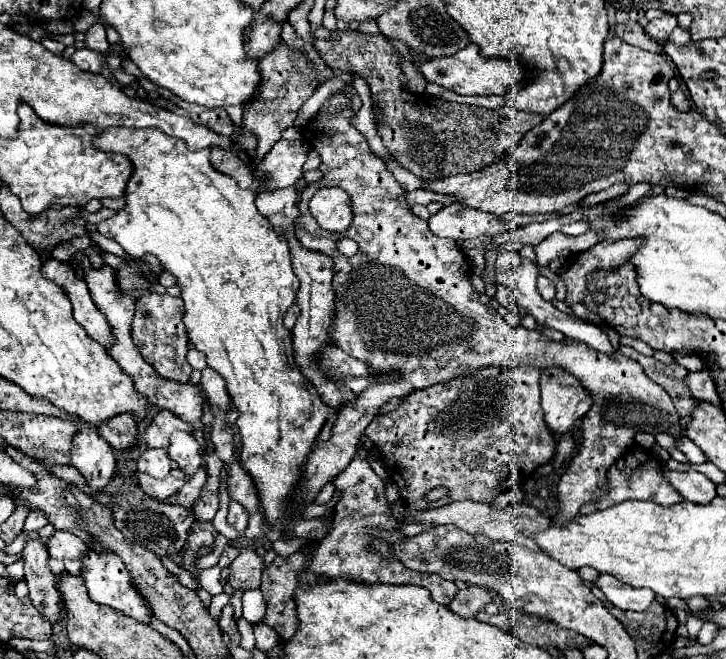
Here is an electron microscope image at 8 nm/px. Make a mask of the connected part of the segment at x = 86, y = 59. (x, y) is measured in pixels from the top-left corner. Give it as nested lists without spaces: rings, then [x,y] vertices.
[[[81,48],[81,50],[77,50],[73,56],[71,56],[71,60],[81,68],[81,70],[85,70],[85,72],[101,72],[101,66],[105,64],[105,56],[103,54],[97,54],[97,52],[93,52],[93,50],[89,50],[89,48]]]

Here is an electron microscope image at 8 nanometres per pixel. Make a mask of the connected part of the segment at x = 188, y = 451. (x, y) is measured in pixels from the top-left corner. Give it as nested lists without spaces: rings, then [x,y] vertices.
[[[175,432],[171,436],[171,446],[167,448],[167,454],[171,460],[177,462],[177,466],[185,472],[185,476],[193,476],[193,472],[197,472],[197,468],[203,464],[199,452],[201,446],[191,434]]]

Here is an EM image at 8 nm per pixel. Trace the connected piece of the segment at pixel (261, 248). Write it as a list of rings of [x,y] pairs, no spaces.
[[[107,128],[105,132],[101,132],[97,136],[97,142],[95,146],[99,150],[109,150],[109,152],[119,152],[119,154],[127,154],[129,160],[133,162],[133,176],[131,176],[125,193],[125,208],[117,212],[117,216],[109,218],[109,220],[103,220],[97,224],[97,230],[119,242],[123,246],[123,250],[133,256],[133,258],[139,258],[139,256],[145,256],[145,254],[153,254],[159,258],[159,262],[163,264],[163,270],[165,272],[171,272],[175,278],[177,278],[177,286],[181,286],[181,292],[183,292],[183,302],[185,302],[185,326],[187,326],[187,332],[189,332],[189,340],[193,342],[193,346],[203,352],[207,356],[207,364],[219,372],[223,376],[223,380],[227,382],[227,392],[231,396],[231,402],[233,406],[237,408],[239,412],[239,420],[237,420],[237,428],[239,428],[239,434],[241,434],[241,440],[243,440],[243,448],[241,448],[241,464],[243,468],[253,476],[255,484],[257,484],[257,492],[259,492],[259,502],[261,502],[261,512],[265,514],[265,520],[279,532],[293,532],[297,534],[299,538],[305,538],[307,542],[315,542],[315,540],[321,540],[327,532],[329,532],[329,526],[325,526],[325,522],[321,518],[317,520],[303,520],[301,518],[301,512],[293,512],[291,510],[291,496],[295,492],[295,486],[297,486],[297,478],[301,478],[301,464],[305,462],[307,454],[311,452],[311,446],[315,444],[315,438],[319,434],[319,430],[323,428],[325,420],[335,414],[333,408],[325,406],[323,400],[319,398],[317,390],[313,388],[313,384],[303,378],[301,370],[297,368],[295,360],[293,360],[293,344],[291,344],[291,332],[283,326],[283,314],[287,312],[287,308],[295,302],[295,294],[297,294],[297,276],[293,272],[293,266],[291,266],[291,252],[289,252],[289,244],[283,236],[279,236],[275,232],[275,228],[271,226],[271,222],[259,214],[257,206],[255,206],[255,198],[257,198],[257,192],[255,190],[241,190],[237,186],[235,180],[229,180],[229,176],[217,172],[211,162],[209,162],[209,148],[205,150],[189,150],[185,148],[185,142],[183,140],[177,140],[177,138],[169,138],[165,136],[163,132],[159,130],[137,130],[137,128]]]

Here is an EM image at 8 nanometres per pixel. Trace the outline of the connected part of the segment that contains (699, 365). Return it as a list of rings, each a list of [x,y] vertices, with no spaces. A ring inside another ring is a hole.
[[[671,352],[671,354],[675,358],[675,362],[685,366],[689,372],[701,372],[707,368],[707,360],[701,354],[679,354],[679,352]]]

